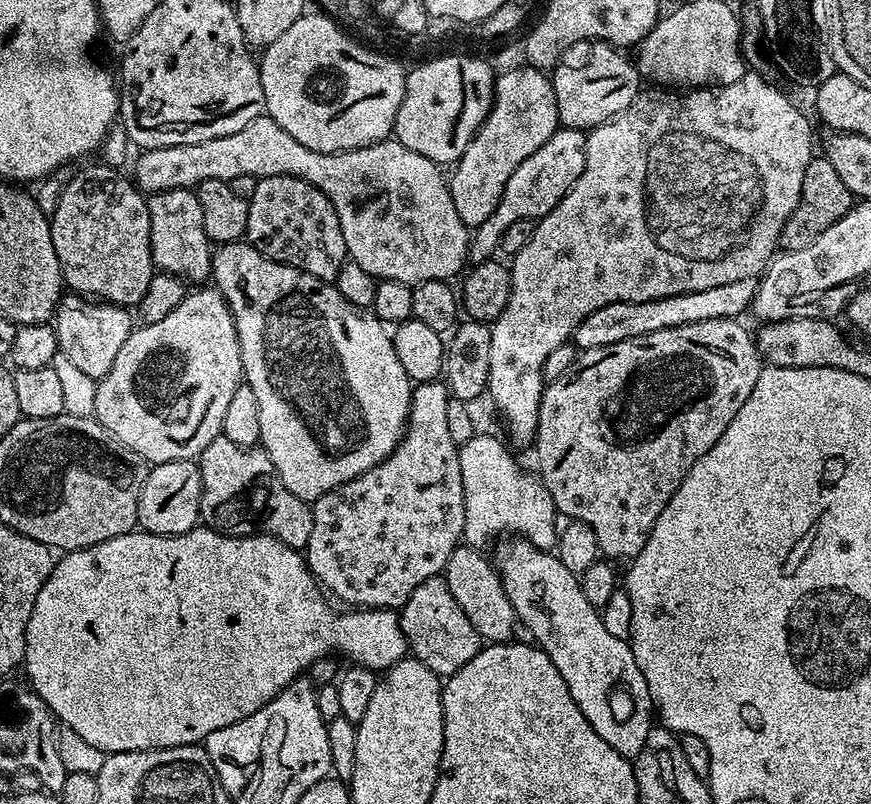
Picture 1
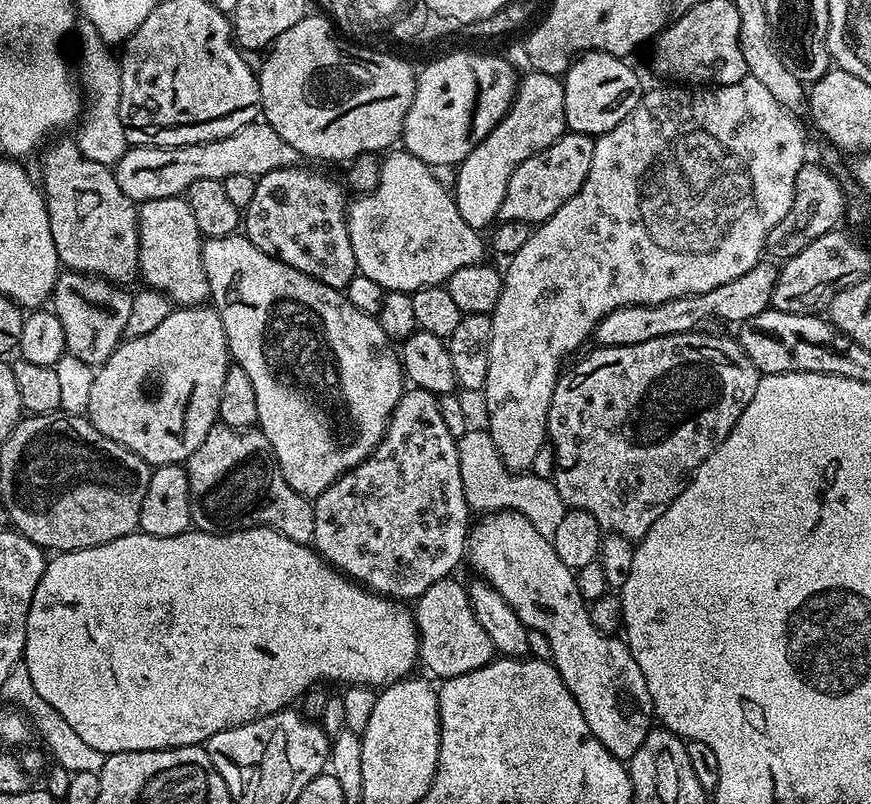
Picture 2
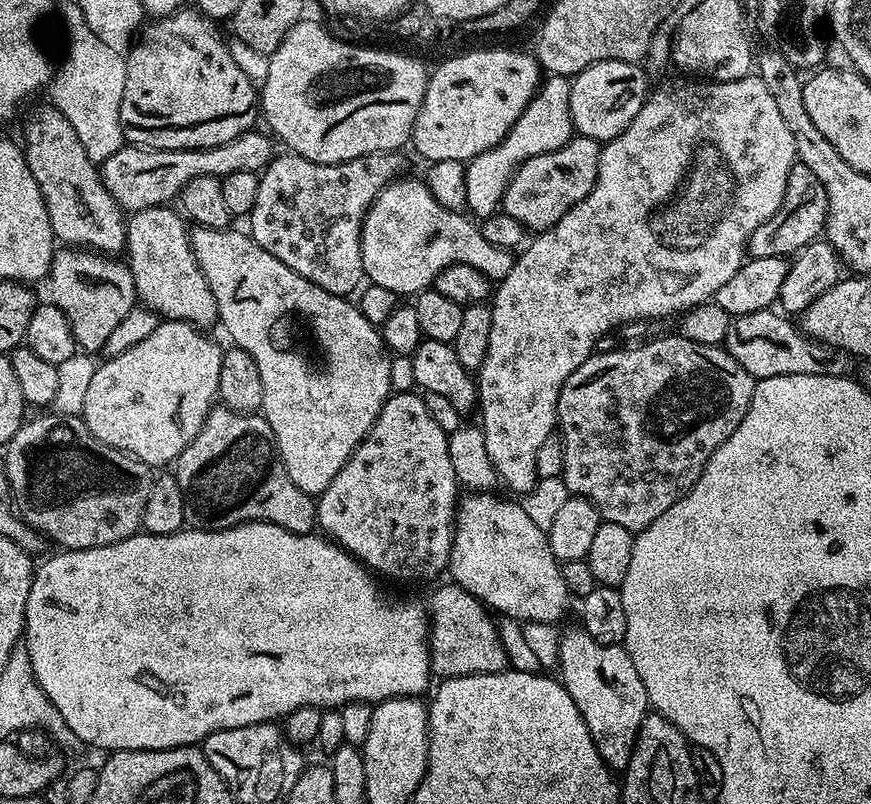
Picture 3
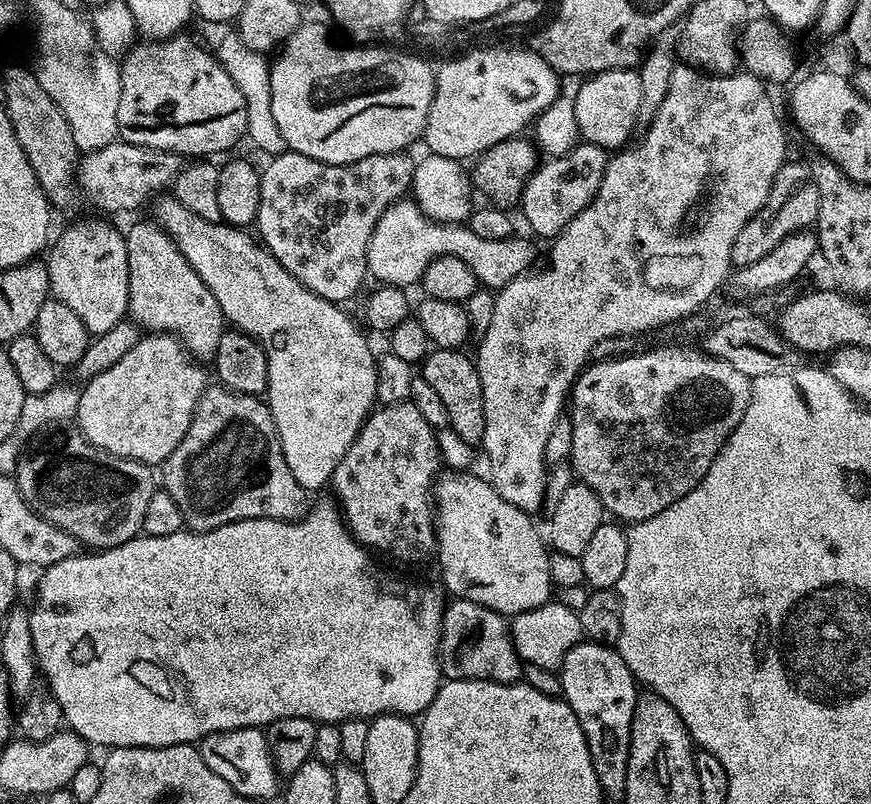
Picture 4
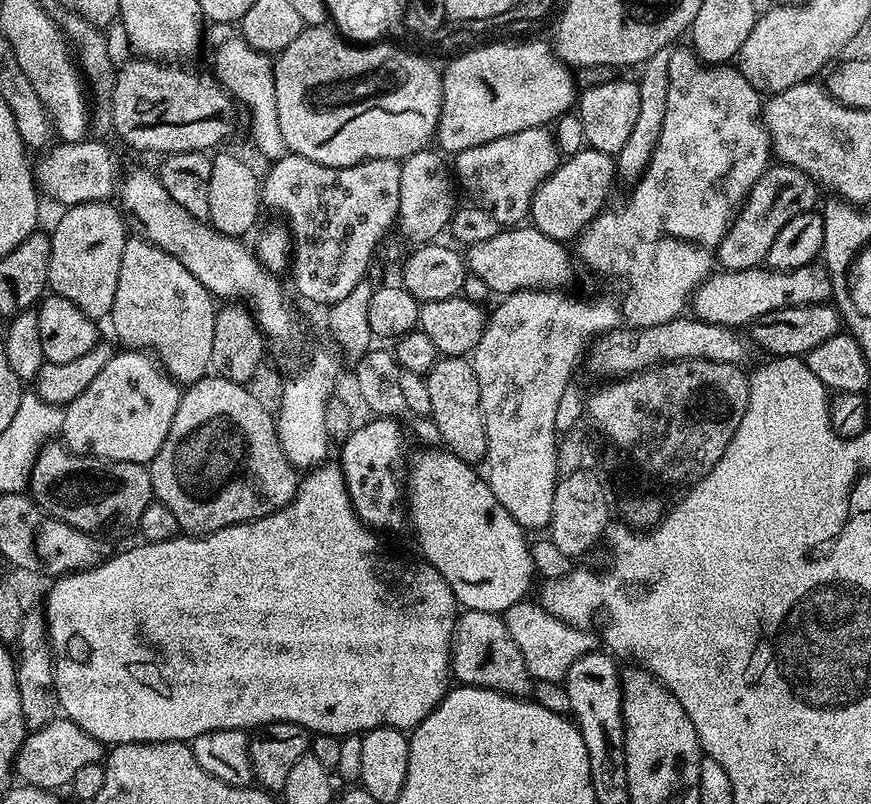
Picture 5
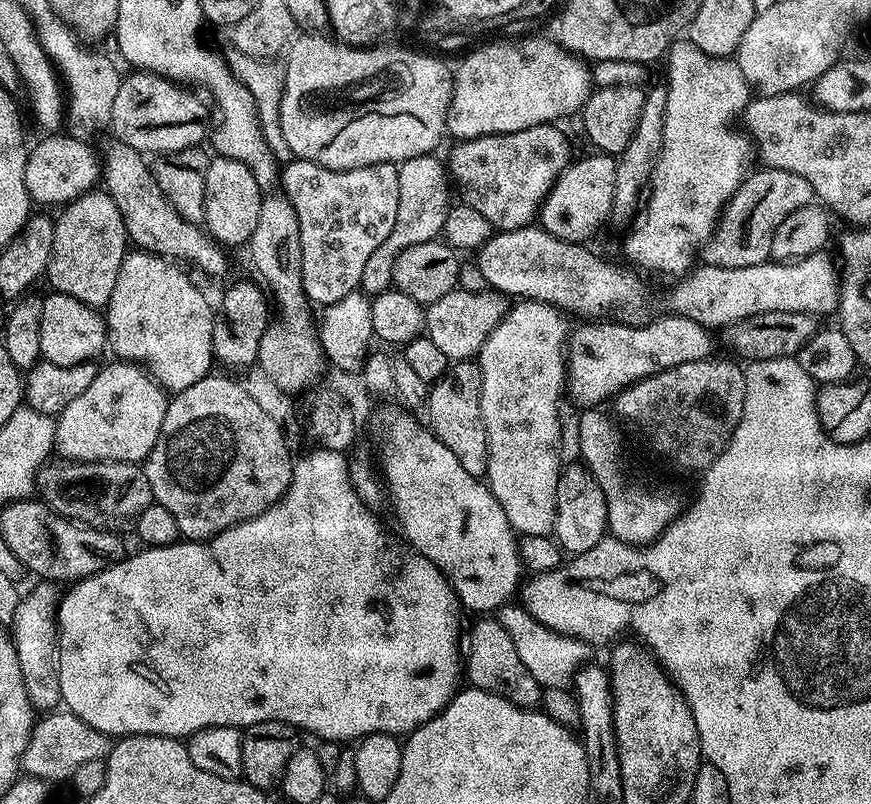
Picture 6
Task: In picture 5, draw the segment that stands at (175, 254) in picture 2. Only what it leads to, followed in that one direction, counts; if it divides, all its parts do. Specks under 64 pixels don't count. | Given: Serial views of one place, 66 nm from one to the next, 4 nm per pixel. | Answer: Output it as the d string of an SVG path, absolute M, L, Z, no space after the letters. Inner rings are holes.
M139 234L133 236L133 240L125 239L122 266L118 266L118 290L110 313L112 332L125 349L151 350L177 384L190 385L209 375L212 366L217 301L178 258Z

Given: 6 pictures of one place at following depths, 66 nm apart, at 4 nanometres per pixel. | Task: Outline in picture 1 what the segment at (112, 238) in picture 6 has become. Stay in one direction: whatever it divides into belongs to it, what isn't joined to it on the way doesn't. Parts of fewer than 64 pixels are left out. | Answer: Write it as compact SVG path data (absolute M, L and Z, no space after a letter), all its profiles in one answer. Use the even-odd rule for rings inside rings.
M64 294L56 306L54 327L59 355L70 358L73 366L78 366L78 370L90 374L90 378L98 382L110 366L114 366L118 350L122 350L126 338L132 333L134 316L127 307L118 304L105 304L79 294Z

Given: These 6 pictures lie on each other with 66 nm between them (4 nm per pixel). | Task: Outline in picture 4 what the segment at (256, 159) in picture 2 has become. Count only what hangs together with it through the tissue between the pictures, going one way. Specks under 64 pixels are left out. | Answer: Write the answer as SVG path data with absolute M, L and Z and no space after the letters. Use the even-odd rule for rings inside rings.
M115 142L98 149L96 152L89 152L79 161L78 164L78 188L81 193L88 195L88 200L92 204L97 204L104 212L132 212L135 208L140 208L149 203L150 198L163 193L164 188L175 181L182 167L181 157L175 152L163 152L157 148L143 148L137 144L126 144Z

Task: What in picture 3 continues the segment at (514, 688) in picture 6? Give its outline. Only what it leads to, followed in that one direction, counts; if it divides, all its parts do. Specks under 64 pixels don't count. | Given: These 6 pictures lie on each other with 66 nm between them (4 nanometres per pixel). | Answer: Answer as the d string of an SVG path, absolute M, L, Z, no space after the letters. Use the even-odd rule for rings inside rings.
M451 586L440 588L432 596L430 608L430 668L433 673L441 672L441 677L477 676L503 672L509 667L508 656L497 632L497 621L487 616L485 605L471 596L464 588Z

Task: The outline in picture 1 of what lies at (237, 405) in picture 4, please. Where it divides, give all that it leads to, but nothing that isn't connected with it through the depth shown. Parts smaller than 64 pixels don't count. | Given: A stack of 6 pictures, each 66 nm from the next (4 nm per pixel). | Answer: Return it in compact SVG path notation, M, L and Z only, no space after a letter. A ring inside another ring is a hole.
M220 447L207 448L198 457L202 474L200 520L203 527L225 536L273 536L288 548L307 549L310 530L314 530L309 501L300 500L286 490L263 447Z

